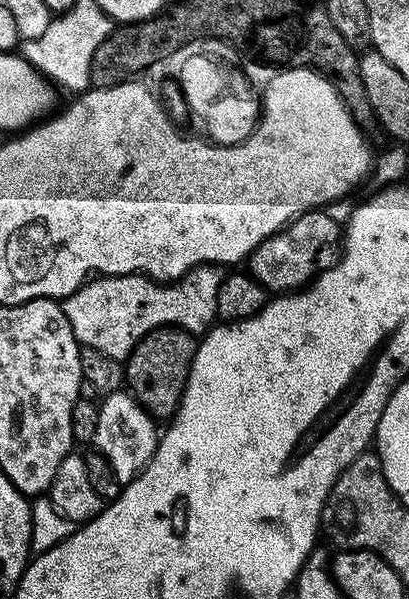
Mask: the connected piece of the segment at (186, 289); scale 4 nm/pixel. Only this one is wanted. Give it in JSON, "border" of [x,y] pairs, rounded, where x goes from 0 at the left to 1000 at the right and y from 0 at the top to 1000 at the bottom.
{"border":[[[484,444],[425,474],[384,471],[352,457],[232,461],[205,471],[188,487],[152,499],[149,509],[196,579],[237,581],[237,588],[257,588],[257,594],[301,604],[320,593],[330,576],[386,544],[440,544],[479,561],[504,558],[531,538],[531,491],[548,462],[548,452],[531,444]]]}

